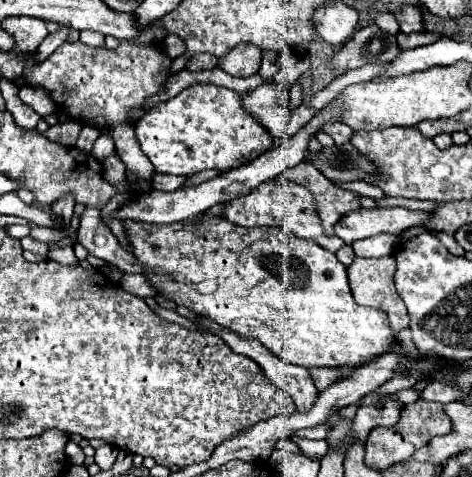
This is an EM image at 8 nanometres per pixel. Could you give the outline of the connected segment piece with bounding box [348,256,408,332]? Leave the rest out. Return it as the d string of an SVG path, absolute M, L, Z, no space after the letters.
M394 256L354 258L352 266L348 266L348 282L350 282L350 290L352 290L356 304L384 310L390 318L390 326L394 328L394 332L408 328L406 306L402 304L402 298L398 296L398 292L394 288Z

